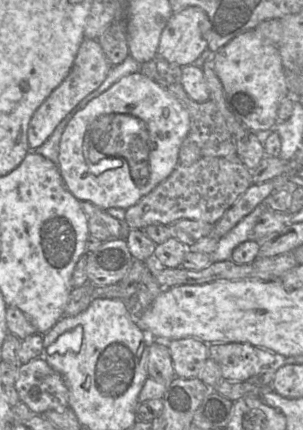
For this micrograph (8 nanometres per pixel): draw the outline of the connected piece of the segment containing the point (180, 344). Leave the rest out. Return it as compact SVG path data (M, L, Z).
M183 338L167 342L177 377L197 377L209 358L208 344L196 338Z

